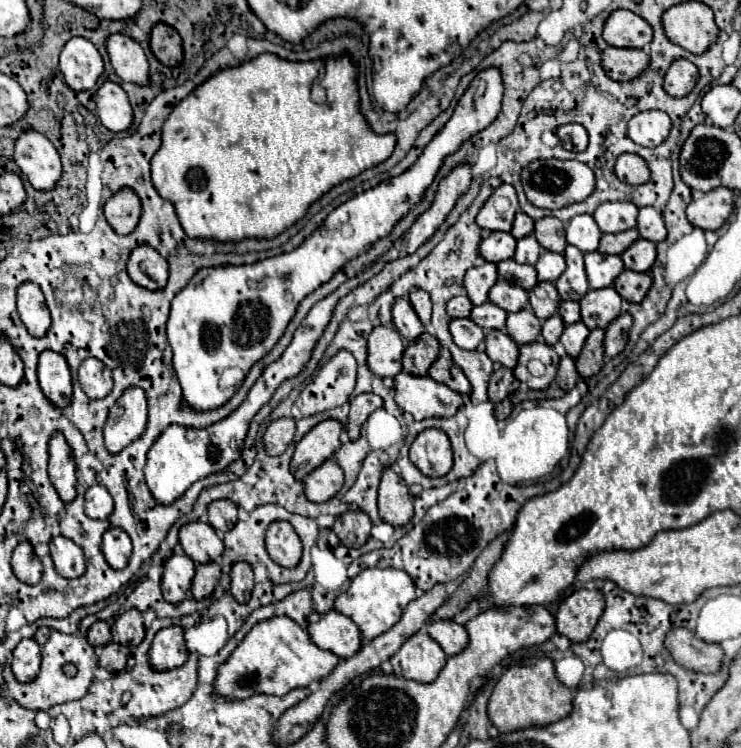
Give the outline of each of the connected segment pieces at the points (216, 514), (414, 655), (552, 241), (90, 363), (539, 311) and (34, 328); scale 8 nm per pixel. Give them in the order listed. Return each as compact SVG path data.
M215 500L209 504L207 512L209 512L209 524L219 532L231 530L237 522L237 506L233 500Z
M415 632L403 642L403 646L389 658L393 672L403 678L417 682L433 682L439 670L445 666L445 652L441 646L425 632Z
M545 216L541 220L535 222L535 230L533 230L537 242L551 252L563 252L565 250L565 226L561 220L553 218L553 216Z
M87 358L79 368L79 384L89 398L105 398L113 388L111 368L99 358Z
M537 282L535 288L529 290L529 306L537 318L547 320L557 312L559 294L553 282Z
M23 282L17 288L17 308L19 308L19 318L33 336L43 336L47 332L51 316L39 284Z

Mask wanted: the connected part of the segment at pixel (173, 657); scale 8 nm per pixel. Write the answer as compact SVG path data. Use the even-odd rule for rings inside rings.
M169 626L155 634L149 660L155 670L167 670L177 668L187 660L187 648L183 640L183 628L181 626Z

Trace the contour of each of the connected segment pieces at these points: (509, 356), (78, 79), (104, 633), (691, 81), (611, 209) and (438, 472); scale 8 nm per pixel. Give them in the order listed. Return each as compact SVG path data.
M487 330L485 336L485 352L493 362L499 362L507 368L515 368L519 346L513 342L513 338L503 330Z
M71 38L61 50L59 70L63 72L67 86L73 90L89 90L103 74L103 60L89 40Z
M97 620L89 632L87 632L87 640L91 646L99 648L103 644L107 644L111 640L111 628L109 628L109 622L107 620Z
M679 58L667 70L665 80L663 80L663 88L669 96L681 98L693 90L693 86L697 84L697 78L699 78L699 72L697 72L695 64L691 64L685 58Z
M603 202L593 214L601 232L623 232L637 224L637 206L631 202Z
M427 428L415 436L409 448L409 458L425 476L445 476L453 466L451 442L443 430Z

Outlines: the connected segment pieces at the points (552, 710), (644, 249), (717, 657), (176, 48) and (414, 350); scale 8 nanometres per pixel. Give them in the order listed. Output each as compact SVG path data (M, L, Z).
M545 656L509 666L507 672L495 684L489 698L489 718L499 732L513 732L527 726L545 726L567 716L571 708L573 708L573 690L569 690L557 680L553 662Z
M639 238L639 240L635 240L635 244L631 244L631 248L627 248L627 252L623 252L621 260L627 270L647 272L653 266L655 256L657 256L655 242Z
M673 628L665 638L665 648L677 664L695 672L715 672L723 660L719 644L699 640L689 628Z
M163 22L155 24L151 30L151 50L155 58L161 60L163 64L167 66L179 64L179 60L183 58L179 32L175 32L175 28L171 28L169 24Z
M423 332L415 344L409 344L403 352L403 372L409 372L413 376L427 376L429 366L439 356L439 344L437 338L429 332Z

